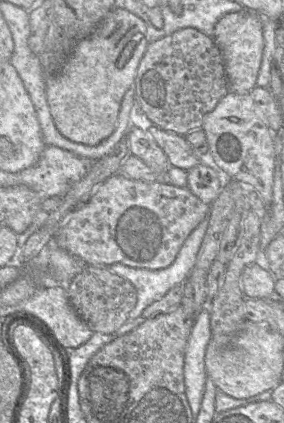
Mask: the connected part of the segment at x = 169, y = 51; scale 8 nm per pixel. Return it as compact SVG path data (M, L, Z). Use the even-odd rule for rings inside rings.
M192 27L148 44L136 72L134 88L136 102L152 123L183 136L202 129L206 114L229 92L220 49L212 37Z

